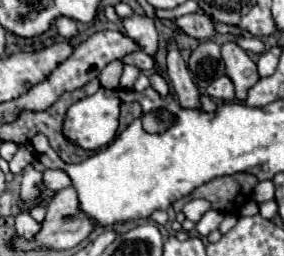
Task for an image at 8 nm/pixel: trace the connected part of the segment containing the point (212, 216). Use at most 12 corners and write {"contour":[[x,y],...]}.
{"contour":[[217,210],[209,212],[197,222],[199,234],[207,236],[217,230],[223,214]]}

